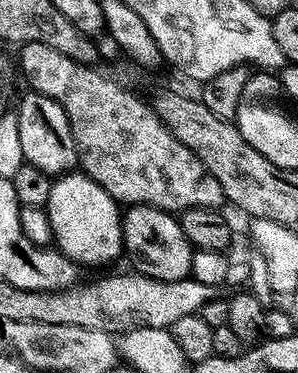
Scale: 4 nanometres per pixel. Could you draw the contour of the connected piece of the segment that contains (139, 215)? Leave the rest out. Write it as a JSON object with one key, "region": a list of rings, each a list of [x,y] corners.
{"region":[[[131,205],[122,213],[122,243],[125,256],[137,272],[161,281],[183,281],[190,276],[195,250],[184,235],[182,222],[173,212],[151,205]]]}

